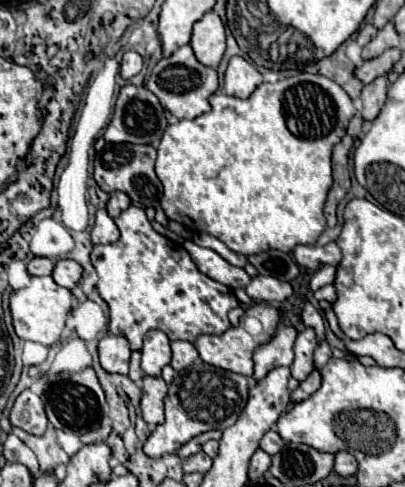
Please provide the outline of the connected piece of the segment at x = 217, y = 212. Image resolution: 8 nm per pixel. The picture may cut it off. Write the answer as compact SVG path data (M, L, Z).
M300 73L294 77L282 79L278 83L262 83L248 99L236 99L236 97L228 97L224 93L214 93L210 97L210 105L212 105L212 111L206 115L200 115L196 119L180 119L178 123L168 125L168 129L164 131L162 141L158 145L156 175L164 187L160 207L164 209L166 217L170 221L182 223L190 231L196 231L196 233L202 231L202 233L214 235L222 243L226 243L228 249L242 253L242 255L256 255L256 253L270 251L270 249L290 253L296 245L316 243L316 239L320 237L320 233L326 227L326 217L324 217L322 209L324 209L326 193L332 187L332 161L330 161L332 147L346 135L346 127L348 127L350 119L356 115L356 107L354 107L352 99L348 97L348 93L338 83L334 83L332 79L326 79L322 75Z

